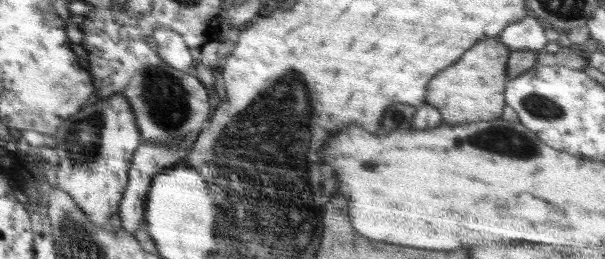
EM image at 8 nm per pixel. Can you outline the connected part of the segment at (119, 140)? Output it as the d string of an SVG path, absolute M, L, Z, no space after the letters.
M121 92L103 100L97 98L93 104L65 119L59 125L55 139L54 149L59 156L56 167L58 186L75 200L93 223L108 227L110 217L119 211L131 160L142 142L133 106Z

